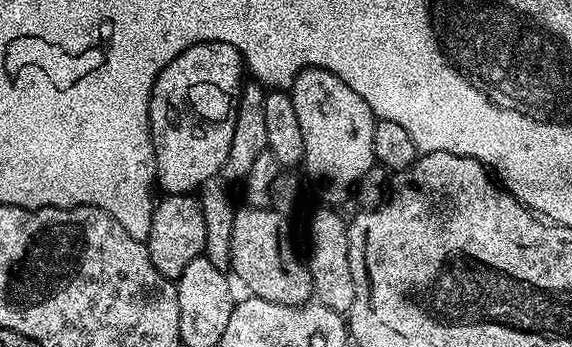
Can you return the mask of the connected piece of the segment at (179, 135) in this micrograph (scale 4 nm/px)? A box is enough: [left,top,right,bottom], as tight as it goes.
[148,43,246,193]

